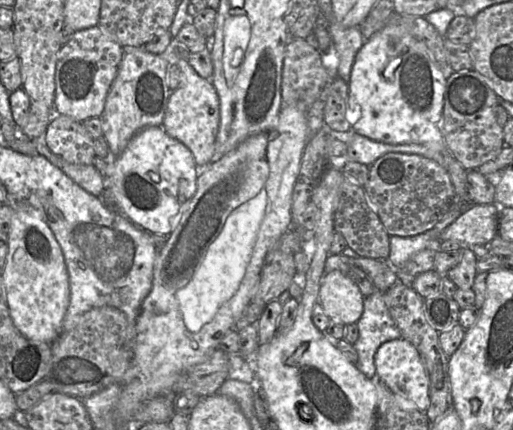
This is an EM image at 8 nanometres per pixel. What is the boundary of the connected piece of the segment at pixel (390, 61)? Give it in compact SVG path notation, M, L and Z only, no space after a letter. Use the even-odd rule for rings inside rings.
M389 24L383 29L378 31L370 39L367 39L359 52L357 53L355 62L352 67L352 73L350 76L349 84L349 98L347 108L347 119L352 125L351 130L362 136L365 136L371 140L382 142L391 145L402 145L402 144L420 144L424 145L434 151L443 153L447 163L447 171L451 177L452 184L456 197L459 201L468 201L468 182L467 182L467 170L454 158L454 156L447 150L443 133L442 133L442 119L443 119L443 107L444 107L444 94L446 87L447 73L435 62L432 55L430 54L427 46L413 36L405 26Z

